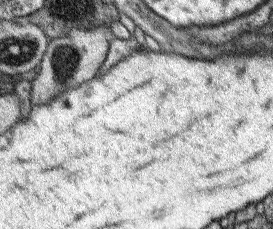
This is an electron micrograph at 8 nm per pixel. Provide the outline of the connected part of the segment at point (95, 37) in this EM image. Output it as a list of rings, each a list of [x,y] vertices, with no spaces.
[[[98,24],[95,28],[83,30],[71,30],[65,38],[50,39],[47,50],[44,52],[41,69],[37,72],[37,77],[32,80],[30,101],[32,105],[43,105],[49,103],[58,94],[66,92],[69,88],[77,88],[80,84],[91,80],[101,68],[112,40],[116,36],[111,31],[109,25]]]

